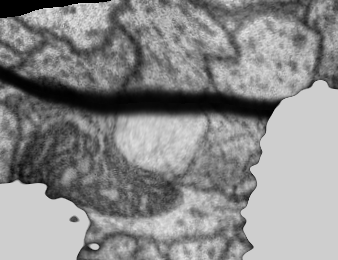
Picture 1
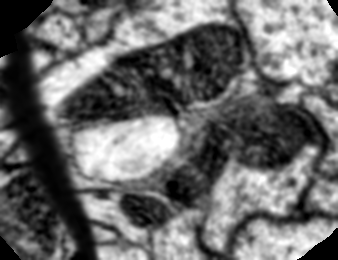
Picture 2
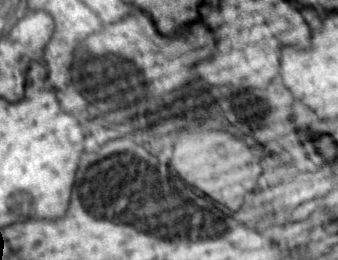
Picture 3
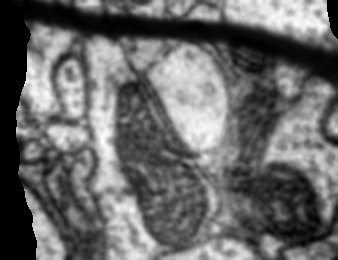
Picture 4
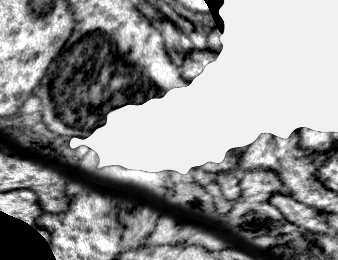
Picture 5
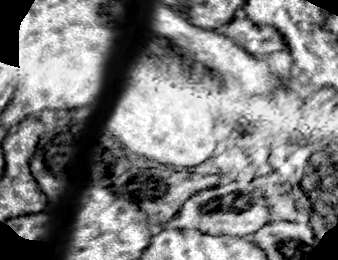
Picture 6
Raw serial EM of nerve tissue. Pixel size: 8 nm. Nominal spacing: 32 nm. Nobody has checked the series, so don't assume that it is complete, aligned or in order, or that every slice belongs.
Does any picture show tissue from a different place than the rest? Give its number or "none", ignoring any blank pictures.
none

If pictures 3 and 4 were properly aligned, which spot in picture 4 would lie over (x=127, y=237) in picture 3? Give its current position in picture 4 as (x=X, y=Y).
(x=125, y=191)

